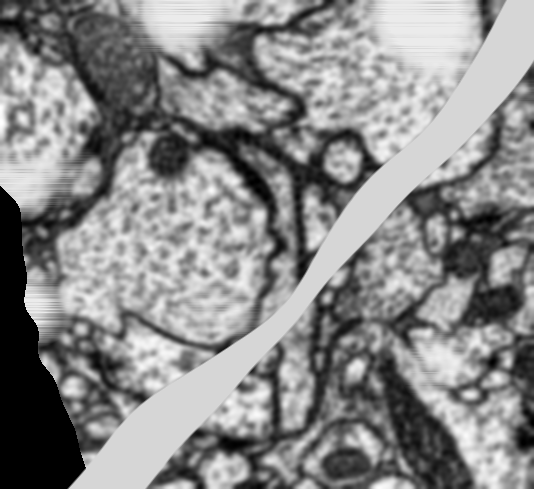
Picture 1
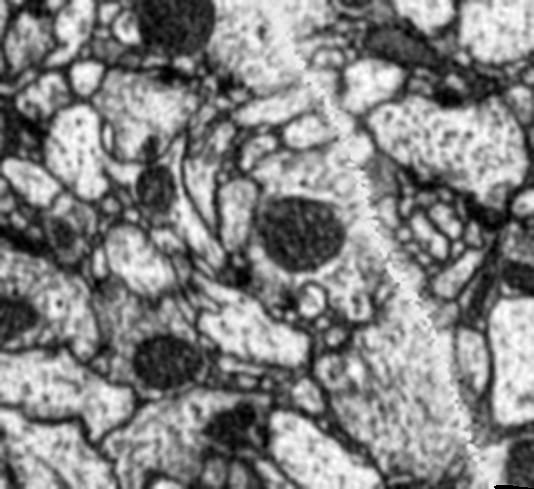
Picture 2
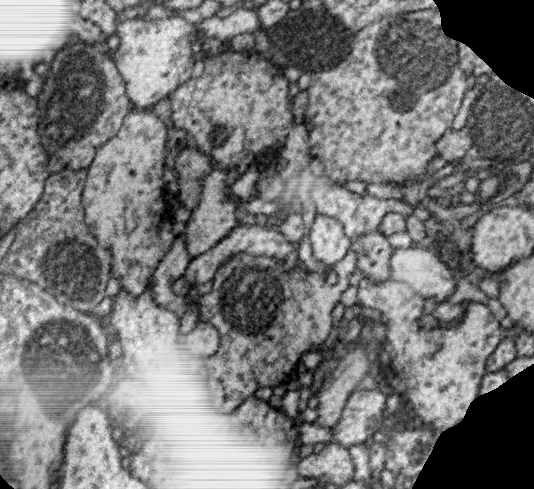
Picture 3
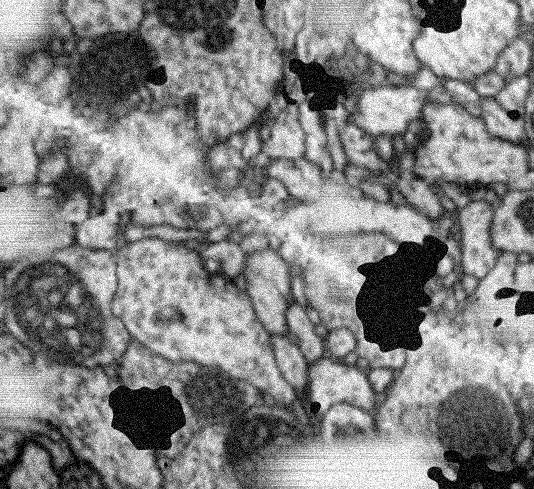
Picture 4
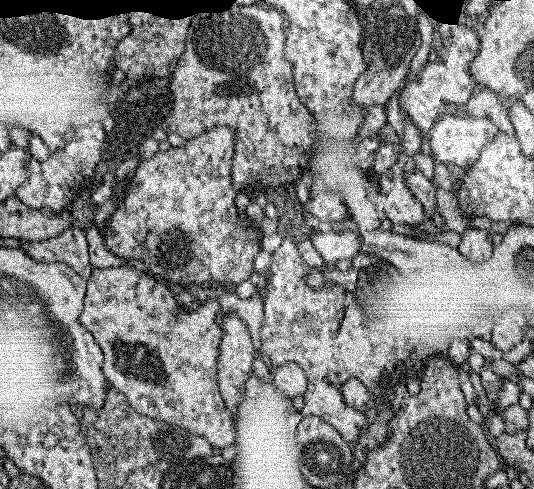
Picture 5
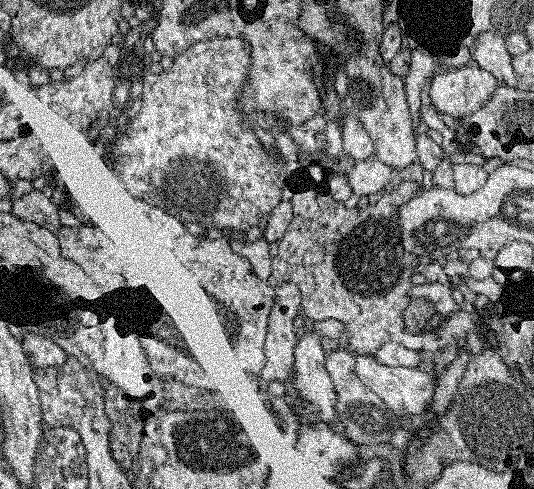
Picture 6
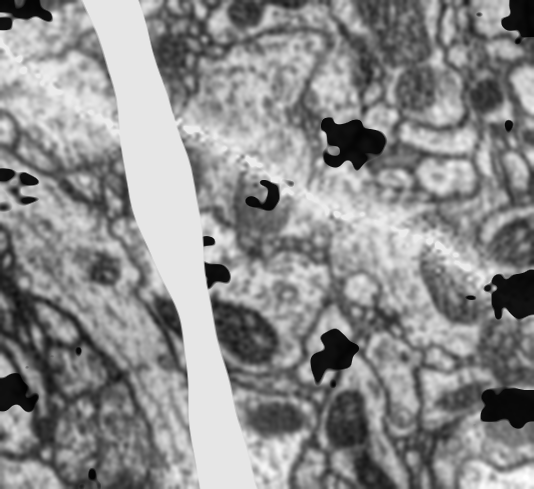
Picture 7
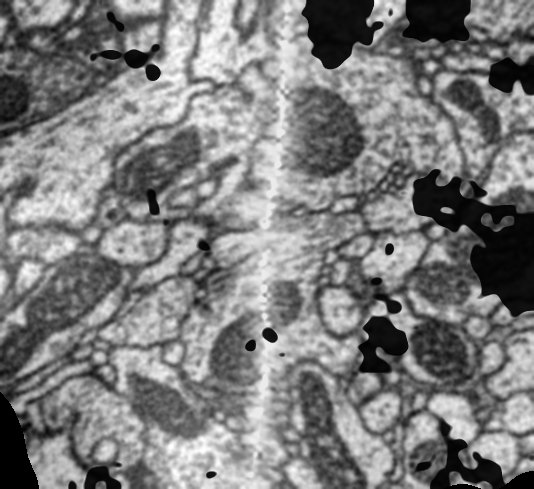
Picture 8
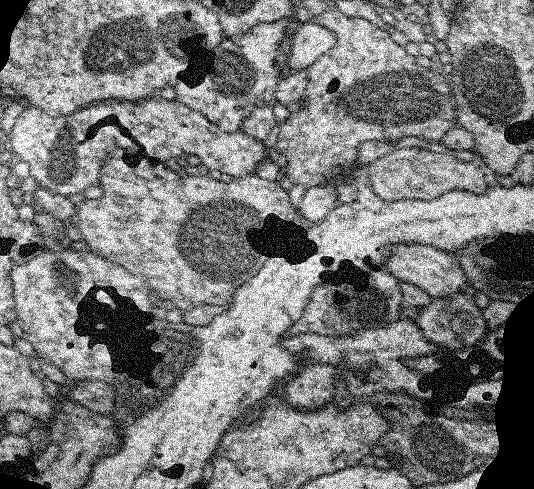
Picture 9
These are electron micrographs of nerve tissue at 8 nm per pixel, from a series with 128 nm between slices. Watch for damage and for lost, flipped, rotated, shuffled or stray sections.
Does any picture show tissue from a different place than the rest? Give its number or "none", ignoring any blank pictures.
1

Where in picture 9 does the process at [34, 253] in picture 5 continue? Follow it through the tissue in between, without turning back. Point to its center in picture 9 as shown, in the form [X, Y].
[202, 315]

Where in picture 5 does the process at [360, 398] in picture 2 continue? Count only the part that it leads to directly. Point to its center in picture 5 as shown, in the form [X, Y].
[437, 454]

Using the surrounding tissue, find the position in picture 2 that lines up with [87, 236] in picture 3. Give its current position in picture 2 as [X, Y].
[161, 329]

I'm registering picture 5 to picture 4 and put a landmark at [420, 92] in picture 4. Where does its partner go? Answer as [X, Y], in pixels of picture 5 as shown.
[464, 119]

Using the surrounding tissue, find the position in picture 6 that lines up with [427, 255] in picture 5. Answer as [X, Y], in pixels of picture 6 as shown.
[422, 208]

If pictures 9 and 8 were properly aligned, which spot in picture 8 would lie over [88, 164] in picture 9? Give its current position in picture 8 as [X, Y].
[449, 112]

